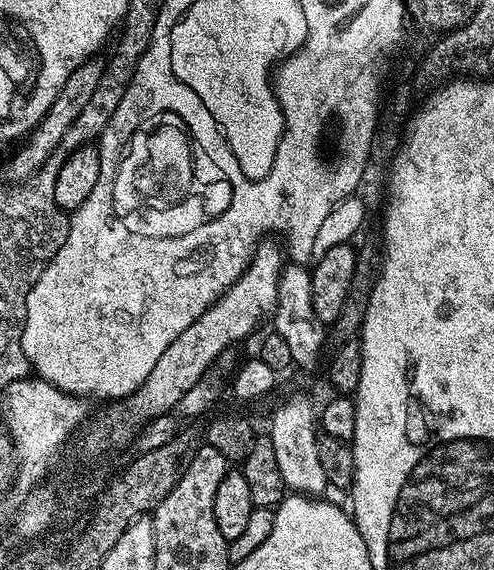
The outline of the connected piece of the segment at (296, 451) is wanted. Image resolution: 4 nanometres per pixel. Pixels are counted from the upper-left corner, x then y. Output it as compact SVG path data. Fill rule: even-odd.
M291 397L275 409L271 417L269 436L273 452L277 454L277 467L281 467L281 479L288 490L299 495L323 495L328 492L329 482L325 467L321 467L319 454L320 430L317 428L317 409L307 397Z

